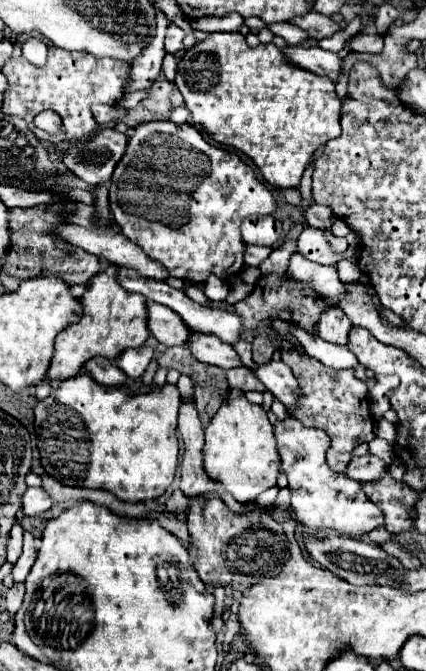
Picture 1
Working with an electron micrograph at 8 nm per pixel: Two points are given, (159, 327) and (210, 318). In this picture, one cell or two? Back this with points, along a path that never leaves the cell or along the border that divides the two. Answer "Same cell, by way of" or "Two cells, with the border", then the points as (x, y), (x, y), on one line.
Two cells, with the border (147, 300), (156, 301), (156, 303), (165, 305), (167, 308), (178, 313), (191, 331)

